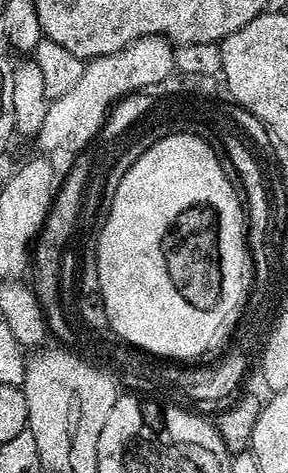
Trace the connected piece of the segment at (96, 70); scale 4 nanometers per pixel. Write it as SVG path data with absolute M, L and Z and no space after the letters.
M159 35L139 37L133 45L126 46L122 51L91 58L85 64L82 79L78 79L74 89L66 91L66 95L49 104L46 119L42 119L42 127L35 135L35 144L40 144L44 151L52 148L75 149L94 132L102 129L105 118L117 101L148 87L150 83L161 82L175 69L173 42Z

